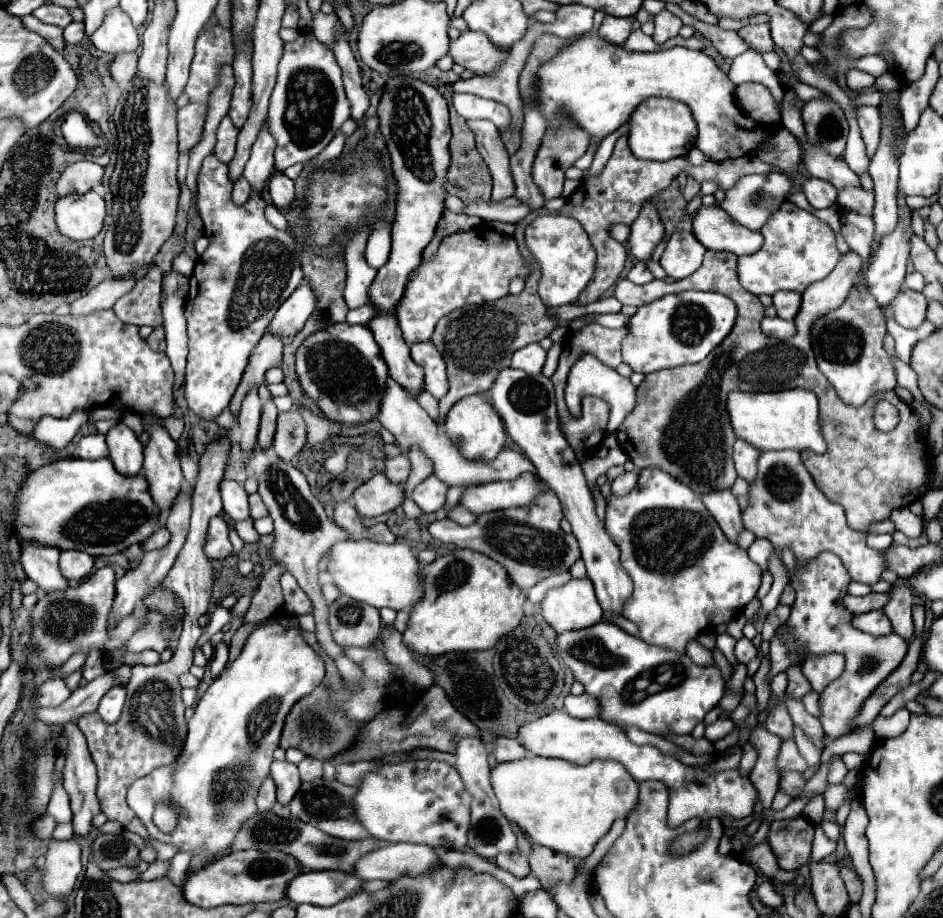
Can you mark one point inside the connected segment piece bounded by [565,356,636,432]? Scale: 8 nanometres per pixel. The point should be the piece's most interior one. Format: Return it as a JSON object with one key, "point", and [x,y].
{"point":[588,377]}

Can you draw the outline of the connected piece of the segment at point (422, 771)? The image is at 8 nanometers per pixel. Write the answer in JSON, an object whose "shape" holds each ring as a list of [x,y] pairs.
{"shape":[[[418,760],[386,764],[362,780],[356,794],[356,820],[372,838],[386,840],[390,844],[412,842],[428,844],[432,848],[442,846],[446,850],[464,850],[466,832],[470,828],[470,808],[466,800],[470,798],[460,776],[446,762]]]}

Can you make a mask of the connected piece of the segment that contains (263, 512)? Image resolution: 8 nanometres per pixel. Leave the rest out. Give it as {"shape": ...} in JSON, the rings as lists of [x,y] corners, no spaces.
{"shape":[[[250,494],[250,514],[252,514],[254,520],[268,516],[268,508],[264,506],[264,502],[258,494]]]}

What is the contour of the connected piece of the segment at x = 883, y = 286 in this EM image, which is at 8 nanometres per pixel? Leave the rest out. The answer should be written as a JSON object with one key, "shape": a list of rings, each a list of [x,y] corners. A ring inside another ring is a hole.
{"shape":[[[900,218],[898,226],[890,234],[884,234],[880,238],[876,254],[862,272],[866,288],[878,304],[888,304],[904,282],[912,234],[914,230]]]}

